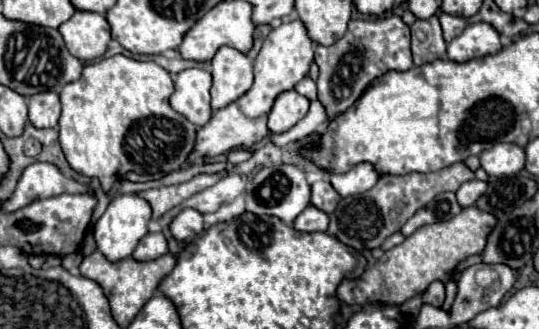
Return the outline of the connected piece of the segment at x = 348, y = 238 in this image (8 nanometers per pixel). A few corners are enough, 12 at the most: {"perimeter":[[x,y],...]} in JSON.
{"perimeter":[[463,164],[381,176],[343,198],[329,234],[373,250],[439,192],[475,174]]}

